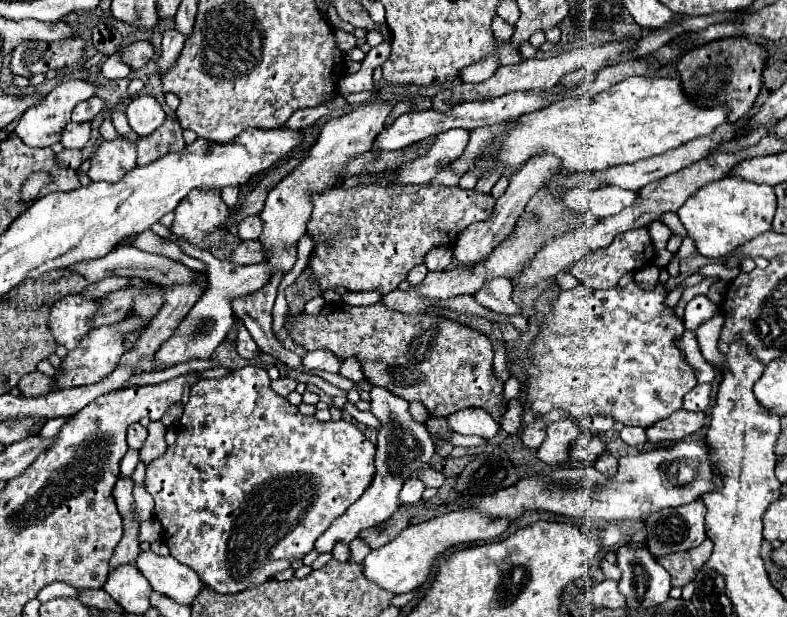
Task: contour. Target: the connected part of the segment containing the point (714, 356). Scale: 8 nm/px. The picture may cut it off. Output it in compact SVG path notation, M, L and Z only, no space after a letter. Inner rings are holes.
M716 312L716 316L712 316L710 320L698 326L698 344L700 344L702 356L716 368L722 362L722 354L718 352L718 336L720 336L722 324L724 324L724 316L722 312Z

